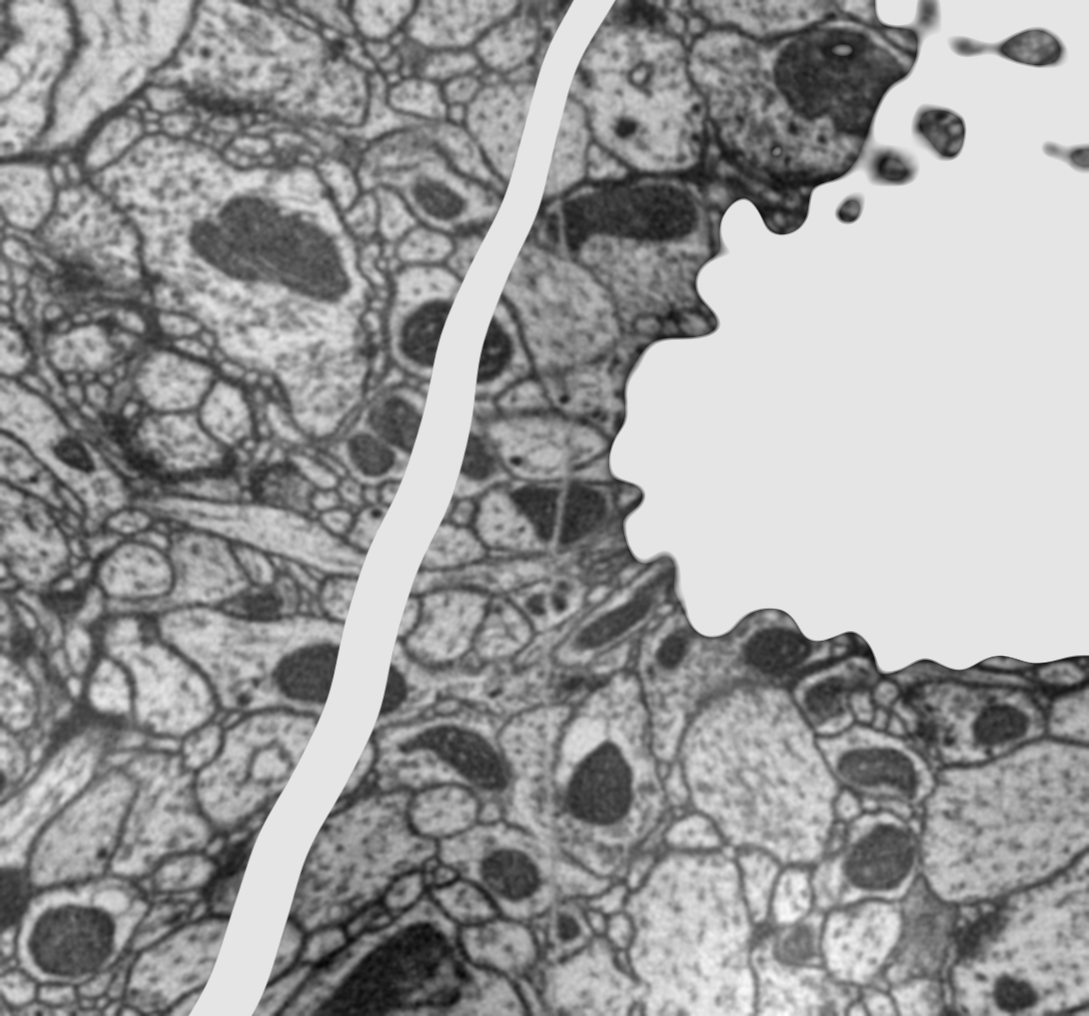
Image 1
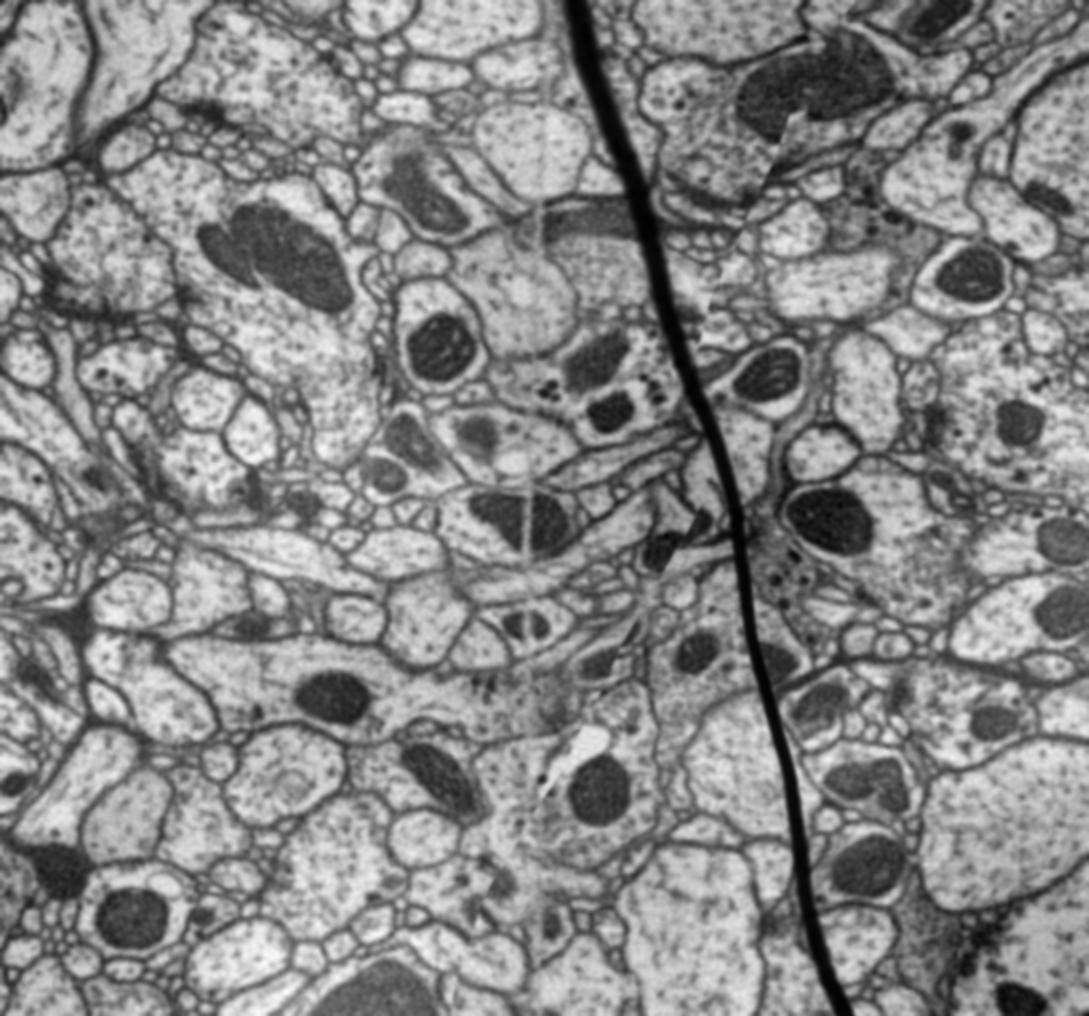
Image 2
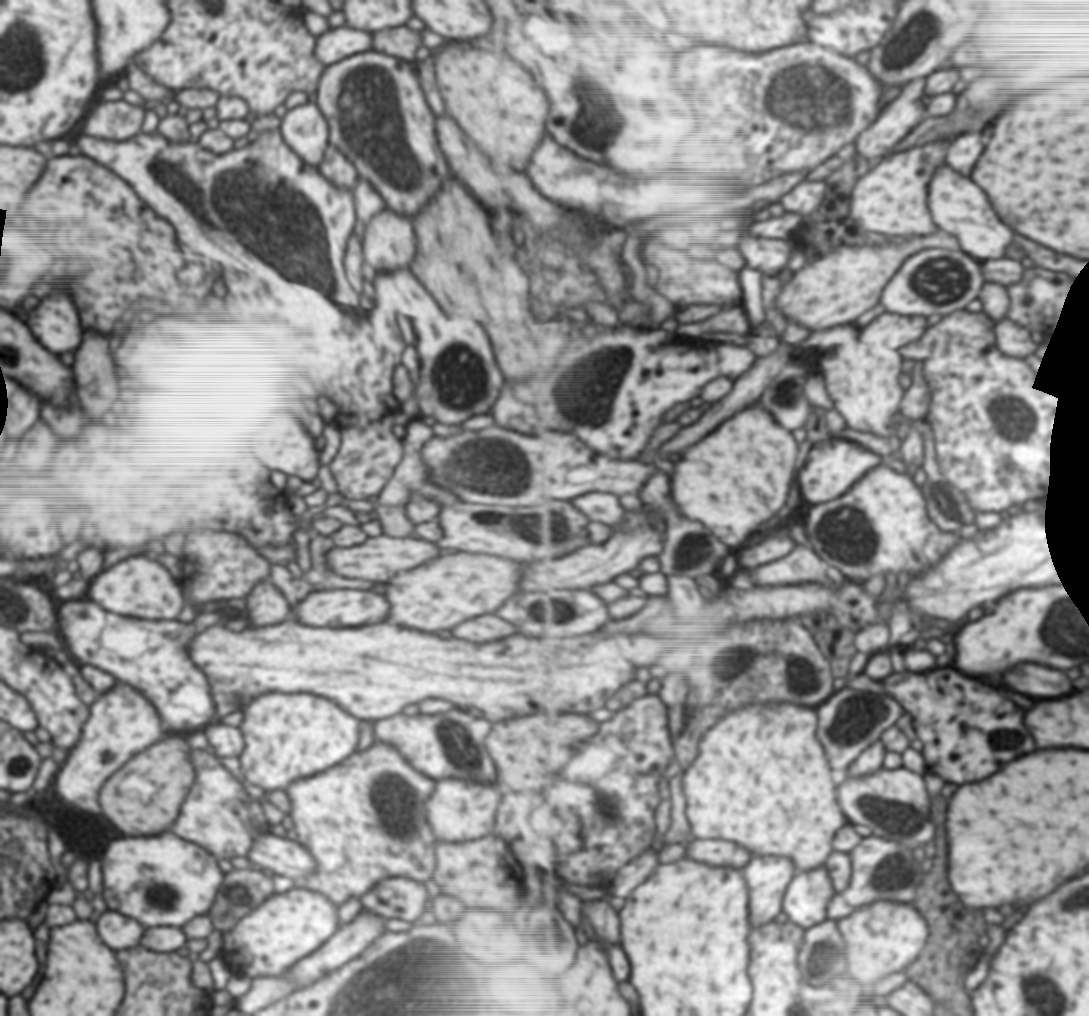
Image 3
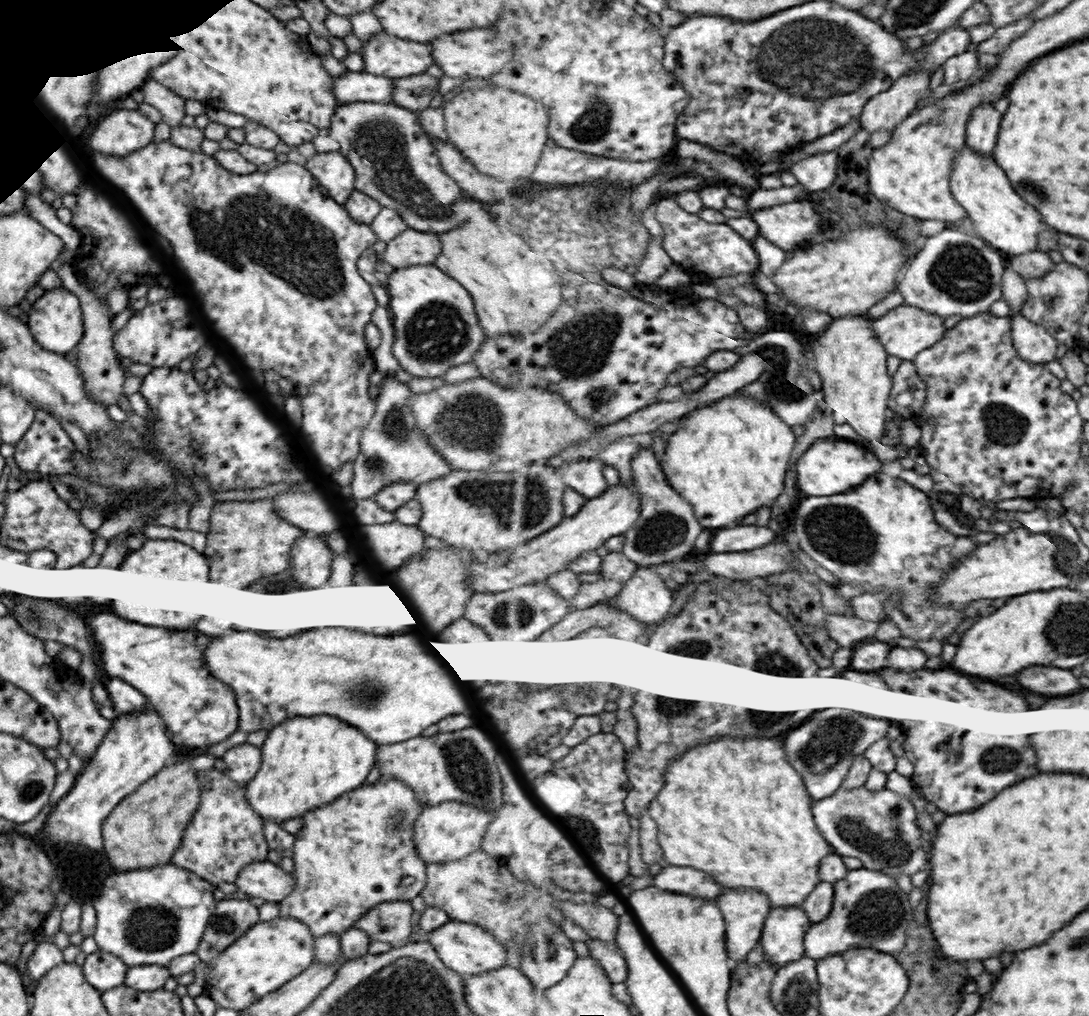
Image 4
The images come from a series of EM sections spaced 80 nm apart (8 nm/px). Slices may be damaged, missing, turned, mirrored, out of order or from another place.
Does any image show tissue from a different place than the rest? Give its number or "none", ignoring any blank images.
none

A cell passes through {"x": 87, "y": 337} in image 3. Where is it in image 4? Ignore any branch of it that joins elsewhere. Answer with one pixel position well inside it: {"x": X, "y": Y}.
{"x": 103, "y": 381}

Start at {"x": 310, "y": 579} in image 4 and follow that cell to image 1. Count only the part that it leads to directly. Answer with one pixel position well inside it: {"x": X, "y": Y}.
{"x": 257, "y": 567}

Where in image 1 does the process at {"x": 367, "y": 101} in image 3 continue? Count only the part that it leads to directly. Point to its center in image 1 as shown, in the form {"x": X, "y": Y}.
{"x": 441, "y": 200}

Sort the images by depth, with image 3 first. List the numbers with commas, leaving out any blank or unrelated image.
3, 4, 2, 1

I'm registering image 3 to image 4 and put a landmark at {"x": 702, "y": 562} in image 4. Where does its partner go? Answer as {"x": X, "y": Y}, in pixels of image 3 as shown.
{"x": 735, "y": 577}

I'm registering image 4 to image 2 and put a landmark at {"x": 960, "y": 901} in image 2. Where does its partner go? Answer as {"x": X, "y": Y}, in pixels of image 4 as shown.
{"x": 966, "y": 954}

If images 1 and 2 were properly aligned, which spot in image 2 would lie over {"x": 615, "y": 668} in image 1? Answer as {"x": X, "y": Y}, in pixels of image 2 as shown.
{"x": 619, "y": 679}

